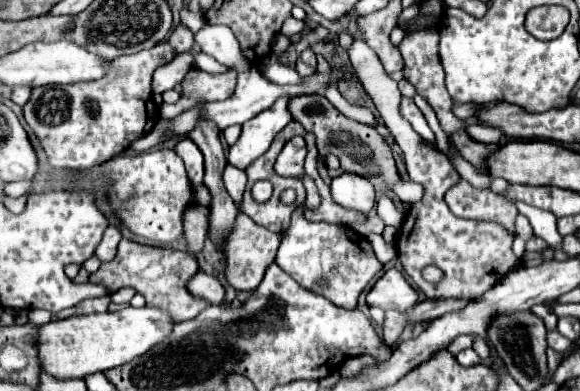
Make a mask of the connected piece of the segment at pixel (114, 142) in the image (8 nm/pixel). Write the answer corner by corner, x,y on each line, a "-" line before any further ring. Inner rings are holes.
161,42
149,50
115,58
109,62
109,74
101,80
33,88
23,114
41,142
49,166
71,170
91,168
119,156
127,148
127,142
131,144
145,136
147,130
151,132
159,118
159,108
151,92
153,72
175,56
175,48
169,42

